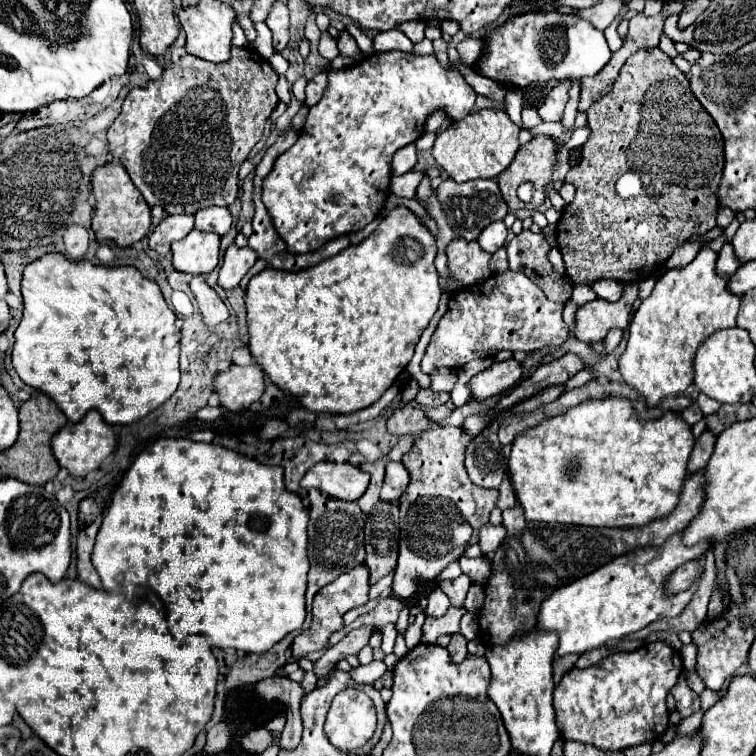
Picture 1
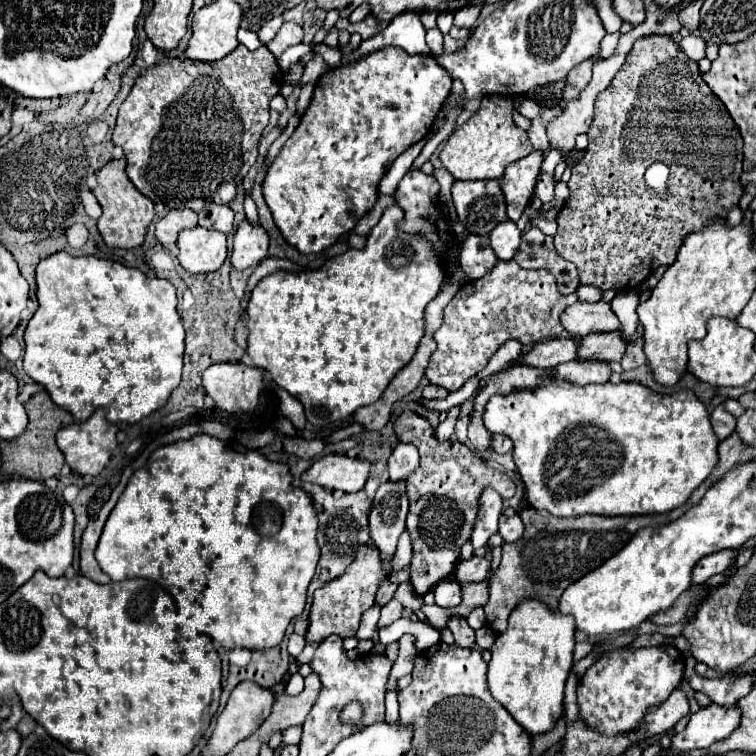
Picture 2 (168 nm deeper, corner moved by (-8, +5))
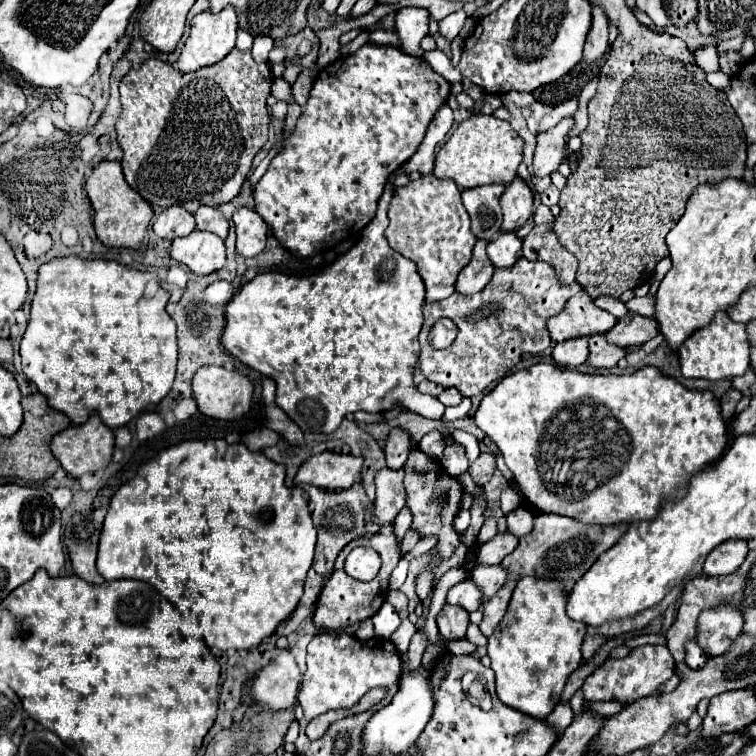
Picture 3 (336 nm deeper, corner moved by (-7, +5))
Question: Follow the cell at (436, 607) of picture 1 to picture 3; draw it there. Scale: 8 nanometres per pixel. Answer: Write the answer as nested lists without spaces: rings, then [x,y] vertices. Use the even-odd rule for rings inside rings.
[[[464,580],[464,582],[456,584],[456,586],[452,586],[448,590],[448,594],[446,594],[448,604],[462,606],[468,612],[474,612],[474,610],[480,608],[480,598],[482,598],[482,592],[470,580]]]

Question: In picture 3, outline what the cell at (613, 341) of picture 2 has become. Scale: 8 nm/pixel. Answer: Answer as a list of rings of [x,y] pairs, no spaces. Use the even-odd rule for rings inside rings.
[[[628,312],[604,336],[606,336],[606,342],[630,350],[634,346],[640,346],[640,344],[648,342],[656,334],[658,334],[658,328],[656,328],[654,318],[644,318],[644,316],[636,316],[636,314]]]

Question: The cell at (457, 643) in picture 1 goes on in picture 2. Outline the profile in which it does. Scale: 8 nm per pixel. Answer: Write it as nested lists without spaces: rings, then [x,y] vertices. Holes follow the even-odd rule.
[[[451,618],[451,622],[447,622],[447,628],[453,632],[453,638],[455,638],[457,646],[471,648],[475,644],[473,628],[469,628],[465,618]]]

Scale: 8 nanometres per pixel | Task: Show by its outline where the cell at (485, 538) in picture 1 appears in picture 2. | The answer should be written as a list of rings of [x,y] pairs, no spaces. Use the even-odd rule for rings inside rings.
[[[503,514],[501,516],[499,534],[503,536],[505,542],[515,542],[517,538],[523,536],[523,530],[525,530],[525,526],[523,526],[523,522],[521,522],[521,518],[517,514],[513,514],[513,516],[505,516]]]

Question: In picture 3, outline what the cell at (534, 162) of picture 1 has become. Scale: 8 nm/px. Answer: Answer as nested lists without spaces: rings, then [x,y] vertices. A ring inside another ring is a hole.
[[[516,176],[504,190],[502,194],[502,212],[504,212],[504,222],[502,222],[502,230],[518,230],[520,226],[526,224],[526,220],[532,214],[532,200],[534,194],[528,188],[528,182],[522,180],[520,176]]]

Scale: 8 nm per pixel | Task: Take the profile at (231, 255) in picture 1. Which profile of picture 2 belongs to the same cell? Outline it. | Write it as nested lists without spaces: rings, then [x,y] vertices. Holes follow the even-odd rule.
[[[243,220],[235,232],[231,264],[237,270],[257,266],[267,256],[267,248],[269,248],[269,236],[265,228],[259,224],[251,224],[249,220]]]

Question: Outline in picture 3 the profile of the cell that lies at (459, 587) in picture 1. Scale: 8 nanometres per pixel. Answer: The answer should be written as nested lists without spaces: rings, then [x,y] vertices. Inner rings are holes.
[[[496,534],[490,542],[480,546],[476,554],[476,564],[496,566],[502,562],[504,556],[508,556],[516,548],[516,544],[518,544],[518,538],[514,538],[512,534]]]

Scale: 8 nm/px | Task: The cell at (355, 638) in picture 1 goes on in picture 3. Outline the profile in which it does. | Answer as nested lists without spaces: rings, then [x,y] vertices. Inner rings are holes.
[[[388,592],[388,600],[390,604],[396,608],[396,612],[400,614],[400,618],[408,618],[408,610],[406,610],[406,596],[402,592]]]

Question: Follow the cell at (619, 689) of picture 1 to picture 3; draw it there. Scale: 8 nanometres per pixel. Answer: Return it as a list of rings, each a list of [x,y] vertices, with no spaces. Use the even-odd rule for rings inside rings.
[[[640,646],[634,648],[630,656],[618,660],[618,658],[608,658],[602,666],[598,666],[584,682],[582,692],[584,700],[608,700],[608,702],[620,702],[620,704],[632,704],[638,698],[650,696],[650,694],[660,694],[660,686],[674,676],[676,664],[666,646]]]

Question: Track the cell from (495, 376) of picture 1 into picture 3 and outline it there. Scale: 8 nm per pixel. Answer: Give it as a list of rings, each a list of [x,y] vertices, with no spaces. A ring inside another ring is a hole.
[[[586,336],[558,342],[552,350],[554,364],[562,368],[578,368],[586,362],[586,358],[588,358],[588,338]]]

